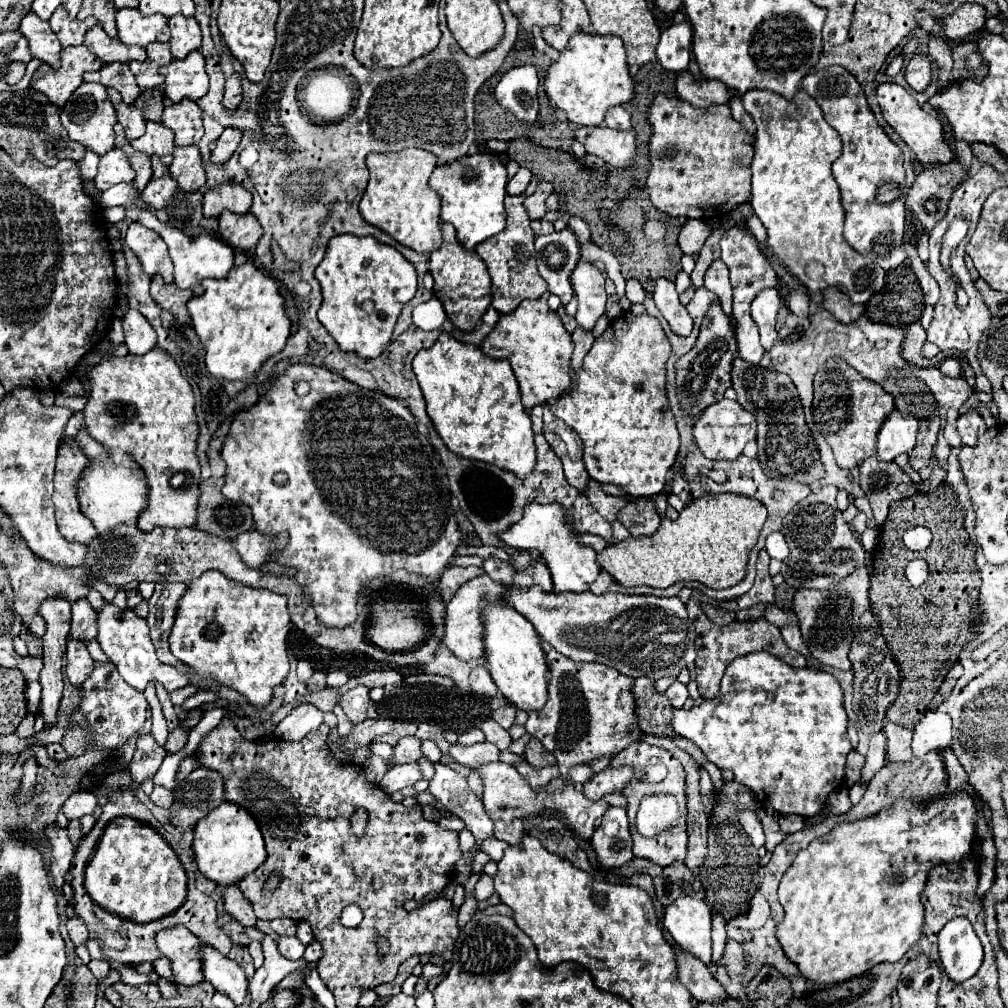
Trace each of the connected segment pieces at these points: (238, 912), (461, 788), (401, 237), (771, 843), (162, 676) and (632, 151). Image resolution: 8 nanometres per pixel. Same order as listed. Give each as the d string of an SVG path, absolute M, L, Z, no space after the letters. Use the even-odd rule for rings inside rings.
M236 884L222 886L222 898L224 898L224 910L236 918L242 926L256 926L256 916L252 910L252 904L246 900L246 896L240 892Z
M440 762L434 764L434 778L428 782L428 792L436 798L436 804L466 822L466 828L474 834L476 844L494 838L494 824L488 820L482 802L470 792L466 778Z
M406 148L400 152L370 152L366 156L370 182L360 200L362 218L388 232L396 242L416 252L430 254L442 244L440 230L440 196L428 188L428 178L436 166L434 154L422 148Z
M758 808L758 818L760 818L764 834L766 834L766 844L764 846L766 846L768 852L772 852L786 838L786 834L782 834L780 826L778 826L778 814L770 816L770 814L766 814L766 810Z
M106 602L98 612L96 624L98 624L98 642L104 650L104 654L112 662L116 662L120 676L136 690L144 692L150 682L162 684L168 692L172 692L176 688L184 688L188 684L188 678L182 672L178 672L174 666L166 666L158 660L158 656L154 654L154 644L150 640L148 622L146 622L146 618L140 618L132 608L120 610L112 602Z
M598 126L586 138L586 152L594 154L614 168L628 168L636 158L636 132L630 130L612 130L608 126Z

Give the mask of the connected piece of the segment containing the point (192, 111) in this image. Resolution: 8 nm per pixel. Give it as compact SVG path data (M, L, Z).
M182 100L178 104L166 106L162 124L176 134L176 146L196 146L204 134L202 112L192 100Z

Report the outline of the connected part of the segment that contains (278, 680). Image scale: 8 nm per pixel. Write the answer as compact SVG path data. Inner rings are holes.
M208 570L196 578L184 598L178 604L178 614L170 632L170 650L200 678L210 678L222 686L228 686L242 694L250 706L262 710L270 704L274 686L280 686L288 676L288 650L286 638L290 632L290 616L286 608L286 596L270 590L254 590L228 580L222 572Z

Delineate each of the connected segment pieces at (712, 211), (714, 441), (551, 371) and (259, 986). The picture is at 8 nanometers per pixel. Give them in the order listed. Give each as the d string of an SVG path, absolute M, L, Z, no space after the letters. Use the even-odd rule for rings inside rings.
M658 96L656 104L650 106L648 122L654 134L650 140L652 166L646 188L658 210L668 216L710 220L750 200L752 136L736 124L728 104L698 110L680 98Z
M722 398L720 402L710 404L698 418L696 426L694 426L694 438L696 444L700 448L700 452L710 458L710 460L734 460L736 456L742 454L744 444L756 438L756 420L754 416L744 410L736 400L728 400Z
M544 298L524 300L514 312L502 314L492 332L480 344L480 350L490 358L504 358L512 364L526 410L558 398L570 388L570 358L574 340L572 334L566 332L558 312L550 310Z
M268 934L262 938L262 950L264 950L264 964L256 970L254 978L248 984L248 996L252 1002L258 1002L260 1006L270 1000L272 988L293 969L303 969L306 961L301 958L297 961L288 960L278 952L276 940Z

